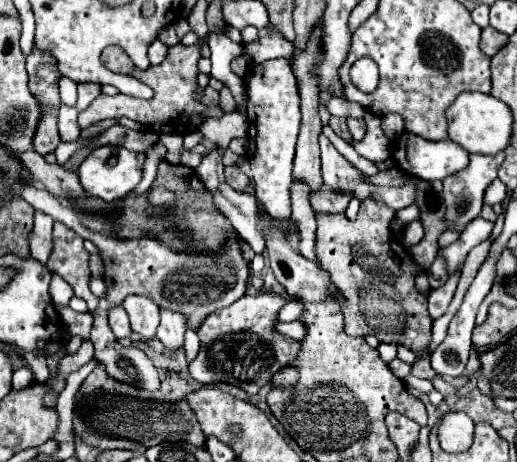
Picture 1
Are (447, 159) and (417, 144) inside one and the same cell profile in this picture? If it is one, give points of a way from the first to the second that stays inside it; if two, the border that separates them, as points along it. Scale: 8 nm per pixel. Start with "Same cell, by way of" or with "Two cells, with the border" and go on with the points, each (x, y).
Same cell, by way of (432, 152)

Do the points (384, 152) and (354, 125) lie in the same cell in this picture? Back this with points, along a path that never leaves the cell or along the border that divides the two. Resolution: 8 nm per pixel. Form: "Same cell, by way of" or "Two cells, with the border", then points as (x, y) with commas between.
Two cells, with the border (352, 140), (360, 141), (366, 135), (367, 126), (365, 119)

